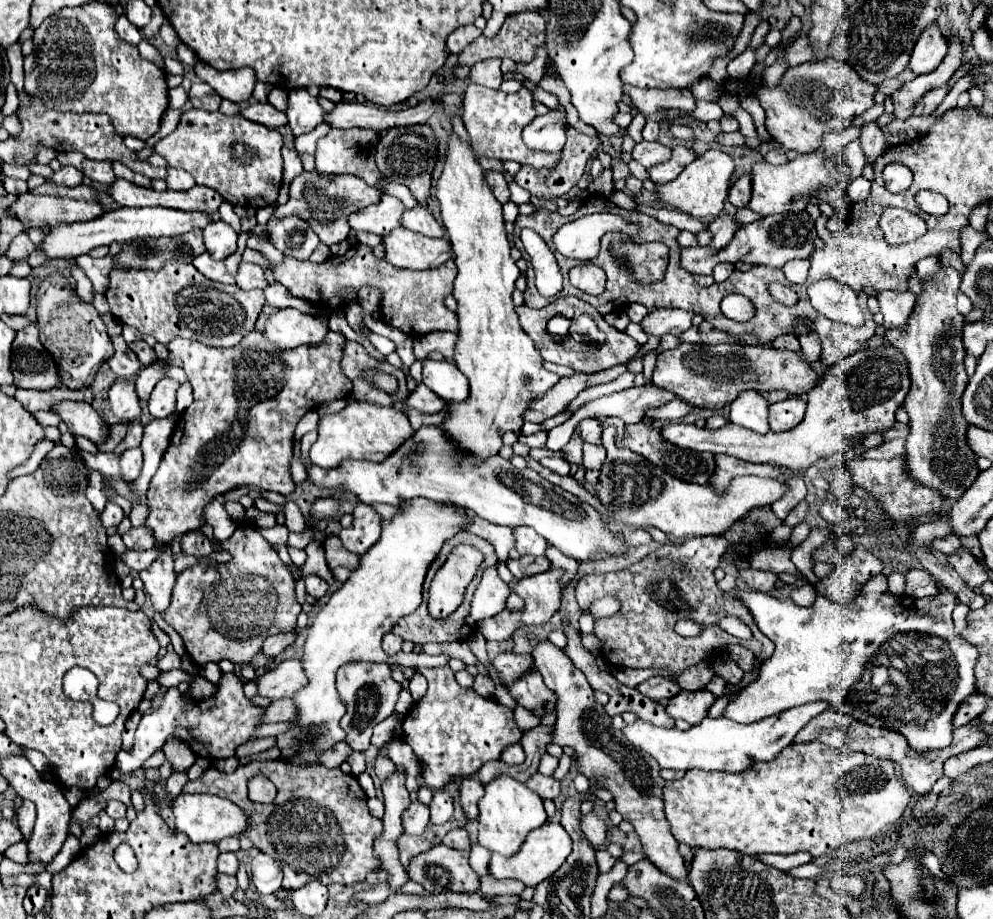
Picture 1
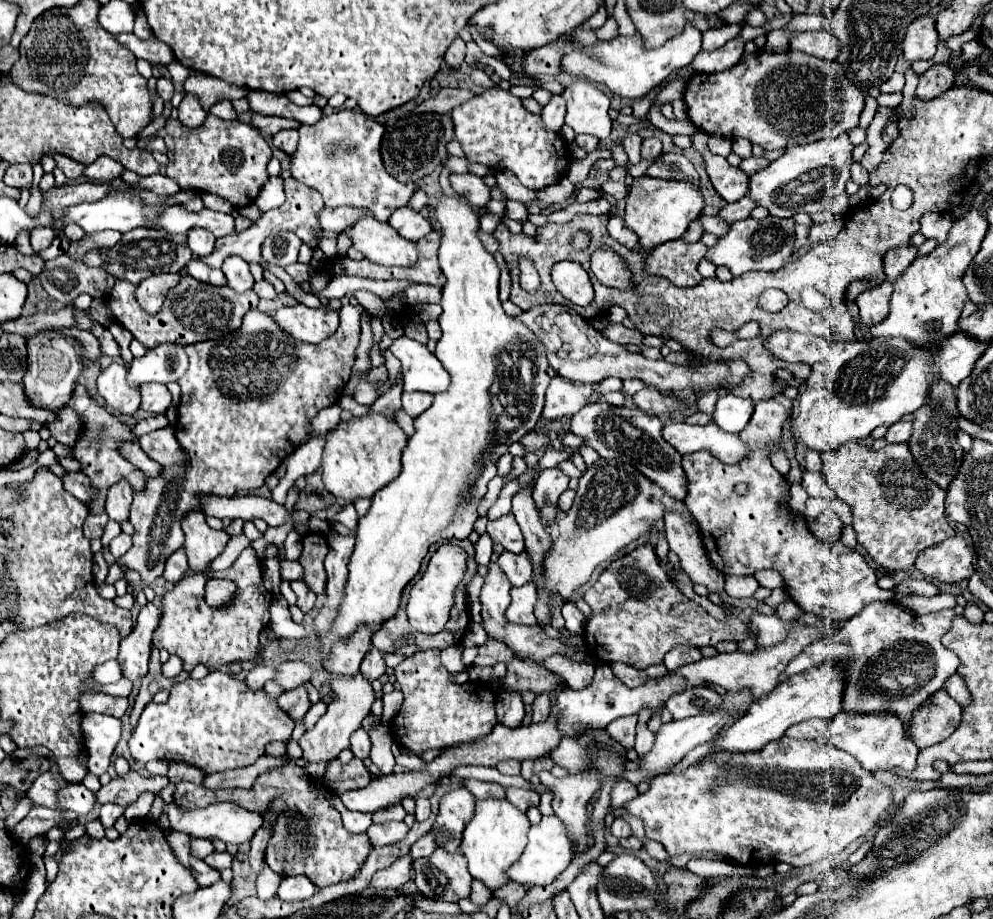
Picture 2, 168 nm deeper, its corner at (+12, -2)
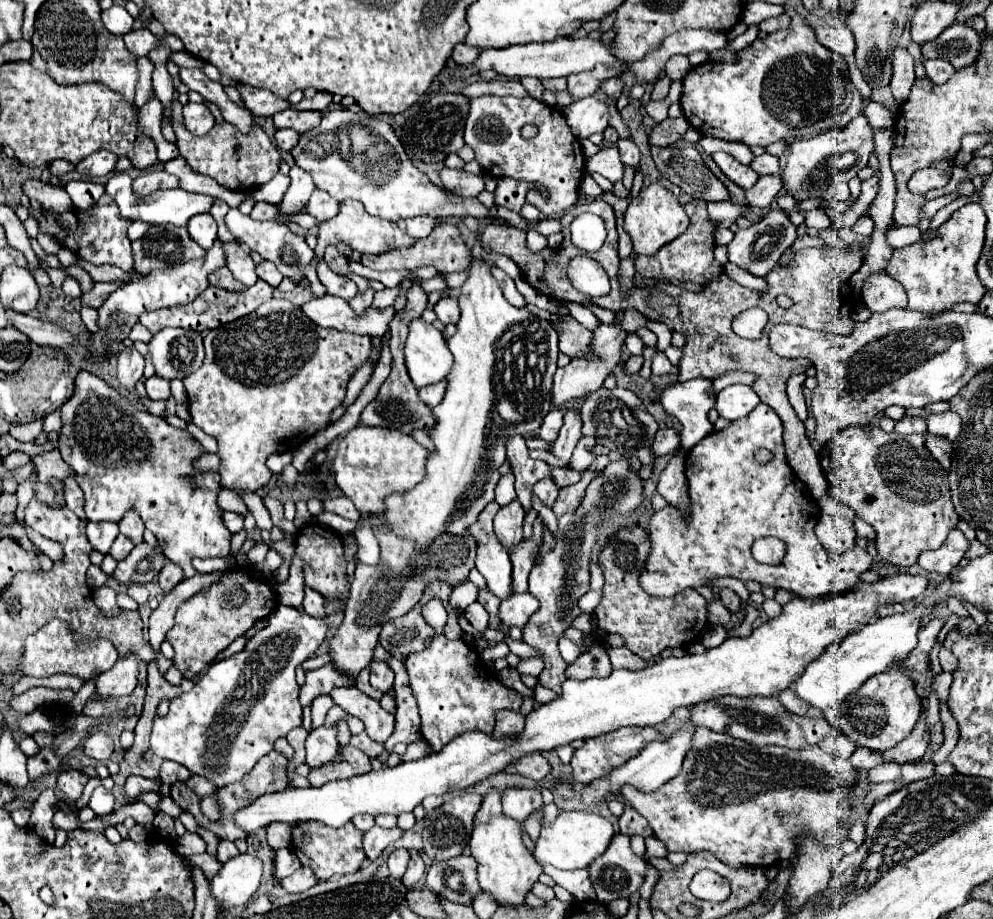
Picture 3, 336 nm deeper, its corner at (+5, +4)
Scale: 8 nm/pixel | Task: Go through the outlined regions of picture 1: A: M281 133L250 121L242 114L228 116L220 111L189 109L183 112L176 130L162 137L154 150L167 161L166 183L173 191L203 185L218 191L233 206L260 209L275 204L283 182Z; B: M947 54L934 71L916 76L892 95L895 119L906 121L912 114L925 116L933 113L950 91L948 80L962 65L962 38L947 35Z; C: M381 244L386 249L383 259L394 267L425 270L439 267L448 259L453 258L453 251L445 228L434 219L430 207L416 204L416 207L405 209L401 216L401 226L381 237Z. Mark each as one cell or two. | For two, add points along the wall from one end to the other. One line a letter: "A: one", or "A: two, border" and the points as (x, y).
A: two, border (167, 168), (176, 167), (185, 170), (194, 179), (196, 184)
B: two, border (946, 84), (944, 83), (928, 90), (914, 104), (913, 113)
C: two, border (400, 226), (433, 238), (445, 235)

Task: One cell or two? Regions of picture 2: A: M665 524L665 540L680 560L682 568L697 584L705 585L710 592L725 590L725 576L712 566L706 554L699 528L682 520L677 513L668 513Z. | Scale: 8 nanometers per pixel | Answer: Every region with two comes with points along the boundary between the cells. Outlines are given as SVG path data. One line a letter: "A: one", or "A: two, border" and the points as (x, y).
A: one

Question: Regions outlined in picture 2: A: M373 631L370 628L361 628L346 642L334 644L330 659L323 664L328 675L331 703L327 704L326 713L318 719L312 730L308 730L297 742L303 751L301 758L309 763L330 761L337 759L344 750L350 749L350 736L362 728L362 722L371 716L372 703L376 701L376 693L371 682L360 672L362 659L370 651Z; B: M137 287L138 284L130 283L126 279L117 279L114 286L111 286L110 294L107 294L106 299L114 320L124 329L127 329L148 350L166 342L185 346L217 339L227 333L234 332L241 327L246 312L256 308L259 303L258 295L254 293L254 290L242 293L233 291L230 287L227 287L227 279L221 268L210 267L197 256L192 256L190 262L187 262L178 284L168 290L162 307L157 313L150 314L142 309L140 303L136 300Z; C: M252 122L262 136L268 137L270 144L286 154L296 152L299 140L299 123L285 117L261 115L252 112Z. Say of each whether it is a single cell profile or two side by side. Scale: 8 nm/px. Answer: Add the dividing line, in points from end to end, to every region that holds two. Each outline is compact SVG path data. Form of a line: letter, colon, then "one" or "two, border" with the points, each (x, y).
A: two, border (359, 672), (352, 675), (329, 673)
B: two, border (184, 271), (187, 271), (203, 282), (226, 286)
C: two, border (296, 128), (288, 127), (279, 130), (269, 138)

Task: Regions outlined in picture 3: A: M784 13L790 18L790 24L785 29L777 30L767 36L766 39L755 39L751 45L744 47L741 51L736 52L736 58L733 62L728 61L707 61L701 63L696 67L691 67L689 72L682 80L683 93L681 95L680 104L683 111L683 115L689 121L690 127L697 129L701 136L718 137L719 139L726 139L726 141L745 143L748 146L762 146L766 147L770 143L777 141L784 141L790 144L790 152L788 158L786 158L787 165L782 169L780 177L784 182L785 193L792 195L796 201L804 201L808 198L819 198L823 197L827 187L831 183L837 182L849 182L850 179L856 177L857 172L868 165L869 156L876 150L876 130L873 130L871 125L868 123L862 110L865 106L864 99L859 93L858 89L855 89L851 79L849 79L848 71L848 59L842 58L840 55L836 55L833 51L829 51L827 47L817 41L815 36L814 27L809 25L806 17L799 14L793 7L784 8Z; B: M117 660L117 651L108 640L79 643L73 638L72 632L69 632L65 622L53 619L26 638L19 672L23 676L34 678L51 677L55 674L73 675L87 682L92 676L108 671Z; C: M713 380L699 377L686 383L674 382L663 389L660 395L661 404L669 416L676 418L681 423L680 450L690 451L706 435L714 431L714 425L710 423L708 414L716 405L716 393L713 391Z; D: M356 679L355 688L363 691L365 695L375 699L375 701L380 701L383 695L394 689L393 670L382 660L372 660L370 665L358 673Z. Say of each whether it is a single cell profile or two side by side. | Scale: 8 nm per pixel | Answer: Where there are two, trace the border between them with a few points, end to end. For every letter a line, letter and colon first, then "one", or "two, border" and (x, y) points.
A: two, border (861, 113), (857, 114), (844, 126), (829, 128), (809, 138), (795, 140), (790, 144)
B: one
C: one
D: two, border (370, 665), (369, 681), (384, 694)

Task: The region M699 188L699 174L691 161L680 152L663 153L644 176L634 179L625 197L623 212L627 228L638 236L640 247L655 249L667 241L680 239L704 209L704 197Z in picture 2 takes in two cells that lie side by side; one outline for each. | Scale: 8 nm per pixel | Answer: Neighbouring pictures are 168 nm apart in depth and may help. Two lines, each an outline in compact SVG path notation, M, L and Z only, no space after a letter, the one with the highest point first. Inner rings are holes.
M681 151L663 153L650 165L645 175L657 179L692 180L696 186L699 186L699 174Z
M644 174L634 179L625 197L626 208L621 212L624 223L637 234L639 246L645 249L655 249L661 243L680 239L704 209L700 190L692 180L657 179Z

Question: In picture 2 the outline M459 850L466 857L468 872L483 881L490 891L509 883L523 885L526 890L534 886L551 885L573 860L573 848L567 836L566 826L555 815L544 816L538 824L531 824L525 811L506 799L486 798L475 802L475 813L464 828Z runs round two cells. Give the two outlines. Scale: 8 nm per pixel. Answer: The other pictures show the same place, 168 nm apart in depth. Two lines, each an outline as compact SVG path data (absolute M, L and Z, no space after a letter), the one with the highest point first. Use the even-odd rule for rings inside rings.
M486 798L475 802L475 813L464 828L459 850L466 857L468 872L483 881L490 891L509 883L506 870L520 858L527 844L531 822L525 811L506 799Z
M555 815L544 816L538 824L531 824L527 844L522 855L506 870L508 880L523 885L526 890L534 886L551 885L573 860L573 848L566 826Z

